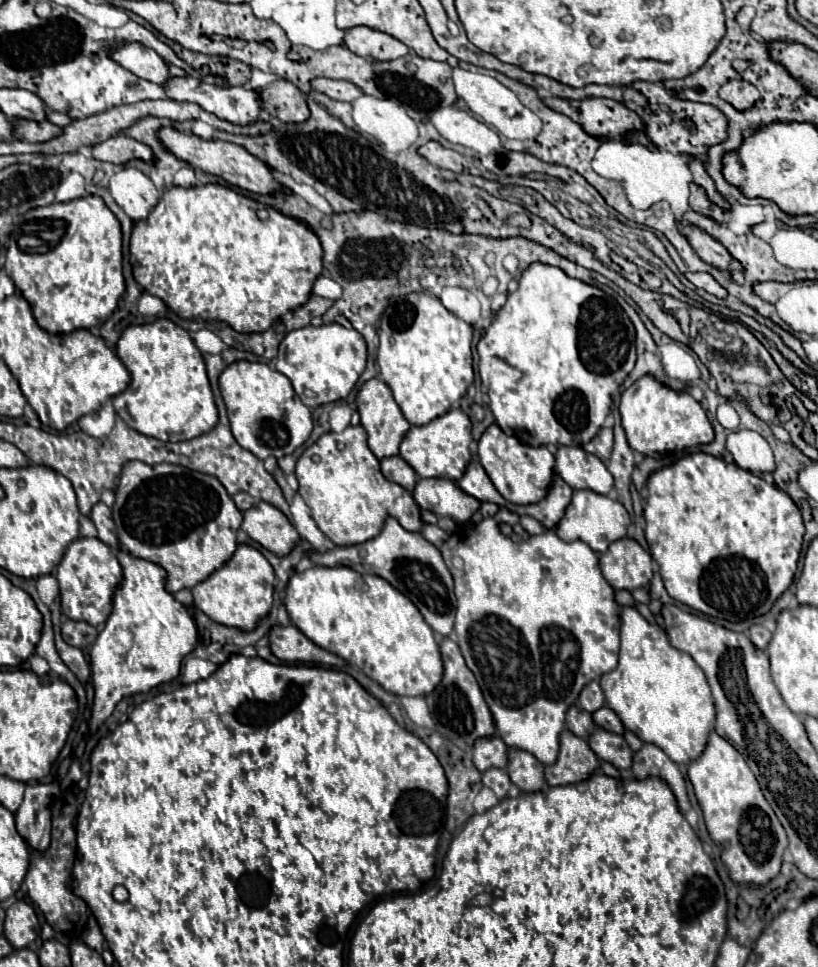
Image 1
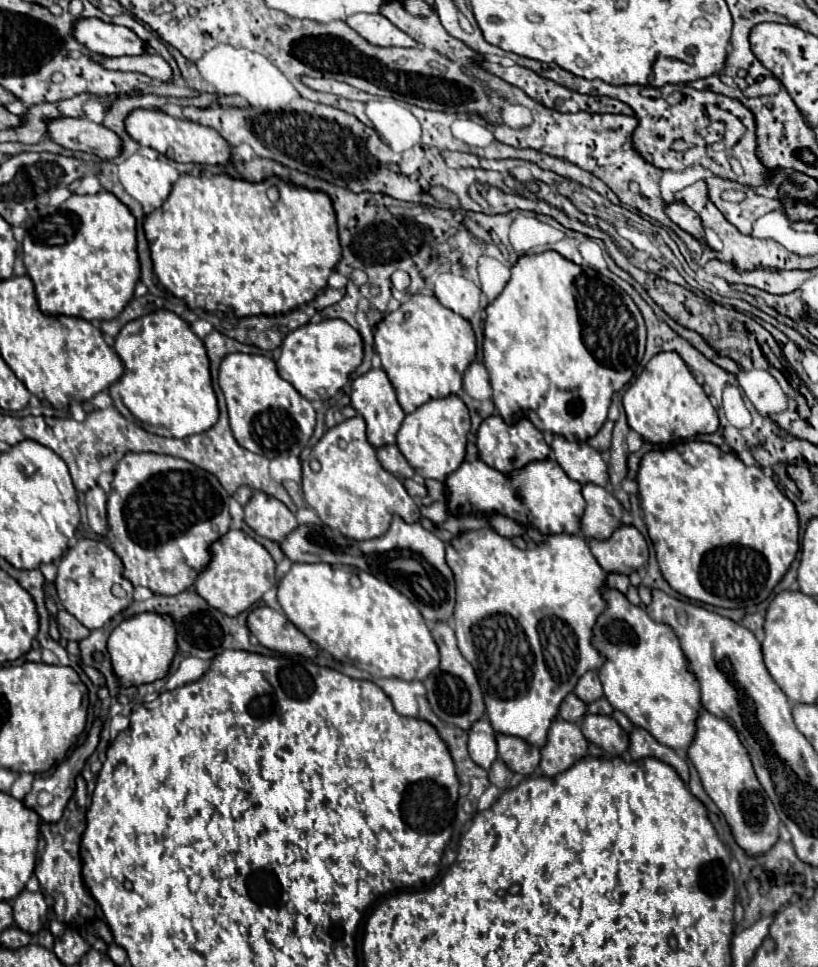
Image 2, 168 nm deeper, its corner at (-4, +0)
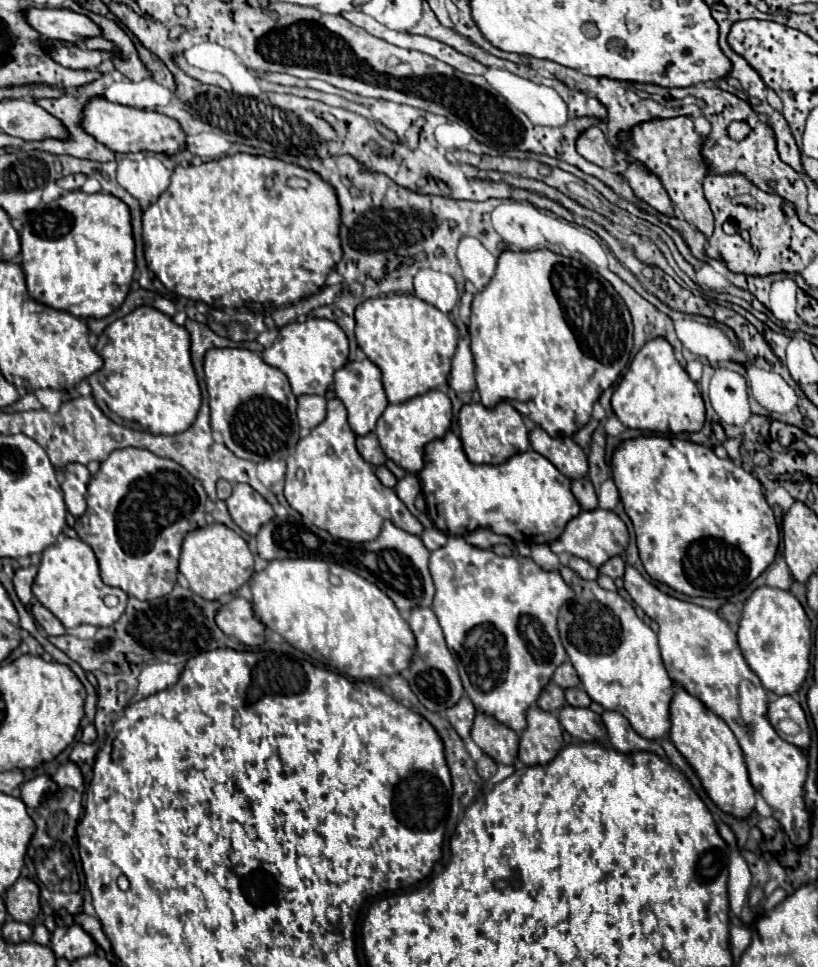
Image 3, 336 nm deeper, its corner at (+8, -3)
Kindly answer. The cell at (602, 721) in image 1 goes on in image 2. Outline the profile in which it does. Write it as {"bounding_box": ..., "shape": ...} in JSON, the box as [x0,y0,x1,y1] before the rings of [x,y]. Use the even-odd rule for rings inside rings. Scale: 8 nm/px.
{"bounding_box":[588,697,614,715],"shape":[[[602,697],[602,699],[592,701],[592,703],[588,705],[588,713],[592,713],[592,715],[612,715],[614,709],[612,709],[612,705]]]}

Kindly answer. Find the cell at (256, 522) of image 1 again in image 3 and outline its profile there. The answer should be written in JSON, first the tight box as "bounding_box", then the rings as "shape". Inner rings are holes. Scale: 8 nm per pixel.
{"bounding_box":[226,484,274,536],"shape":[[[234,484],[232,496],[226,500],[232,520],[250,536],[256,536],[258,528],[266,520],[274,518],[272,506],[248,484]]]}

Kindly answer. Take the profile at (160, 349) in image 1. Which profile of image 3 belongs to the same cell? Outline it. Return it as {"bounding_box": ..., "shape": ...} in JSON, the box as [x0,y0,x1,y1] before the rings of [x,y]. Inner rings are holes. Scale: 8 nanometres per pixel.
{"bounding_box":[88,306,200,434],"shape":[[[140,306],[104,328],[104,332],[98,336],[96,352],[104,360],[104,366],[88,376],[88,384],[92,386],[96,404],[102,406],[106,402],[110,412],[120,416],[122,420],[136,422],[146,432],[178,434],[190,428],[200,408],[200,388],[190,362],[190,334],[184,326],[174,324],[170,316],[162,314],[156,308]]]}

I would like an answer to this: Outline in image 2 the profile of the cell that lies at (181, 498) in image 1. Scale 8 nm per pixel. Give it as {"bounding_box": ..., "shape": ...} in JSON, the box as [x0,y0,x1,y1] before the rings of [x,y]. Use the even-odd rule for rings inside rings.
{"bounding_box":[108,453,230,595],"shape":[[[126,453],[122,457],[122,461],[118,463],[118,469],[114,471],[114,481],[112,481],[112,487],[114,491],[108,495],[108,525],[110,525],[110,531],[108,531],[108,543],[110,547],[116,551],[116,555],[122,559],[122,565],[124,565],[124,577],[132,581],[132,585],[144,585],[148,589],[152,589],[154,593],[158,595],[178,595],[186,589],[190,589],[198,575],[208,567],[212,555],[210,555],[210,545],[214,541],[218,541],[222,535],[226,535],[230,531],[230,511],[228,511],[228,501],[230,501],[230,495],[226,493],[226,489],[220,485],[220,481],[204,471],[204,469],[198,469],[196,465],[192,465],[190,461],[184,461],[184,459],[178,459],[178,457],[170,457],[170,455],[156,455],[156,453]]]}

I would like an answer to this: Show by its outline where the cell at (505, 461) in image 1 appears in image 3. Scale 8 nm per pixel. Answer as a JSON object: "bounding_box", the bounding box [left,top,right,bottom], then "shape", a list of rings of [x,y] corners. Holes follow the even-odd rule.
{"bounding_box":[458,402,530,464],"shape":[[[480,402],[464,404],[458,414],[458,426],[460,426],[460,440],[464,444],[464,452],[468,460],[474,464],[502,464],[512,454],[526,452],[530,446],[528,430],[522,422],[522,416],[508,402],[500,402],[494,408],[486,408]]]}

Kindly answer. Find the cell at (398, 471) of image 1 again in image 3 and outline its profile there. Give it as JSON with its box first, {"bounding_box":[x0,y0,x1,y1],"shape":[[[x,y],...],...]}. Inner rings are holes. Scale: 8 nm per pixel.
{"bounding_box":[356,432,386,466],"shape":[[[368,432],[366,436],[356,436],[356,448],[362,454],[362,458],[374,466],[384,464],[386,456],[378,444],[378,438],[374,436],[374,432]]]}

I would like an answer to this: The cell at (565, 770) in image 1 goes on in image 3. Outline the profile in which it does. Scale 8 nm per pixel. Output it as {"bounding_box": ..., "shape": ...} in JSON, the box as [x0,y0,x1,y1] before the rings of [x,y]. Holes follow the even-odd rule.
{"bounding_box":[518,706,562,764],"shape":[[[530,706],[526,710],[526,728],[520,732],[518,760],[524,764],[546,764],[562,748],[562,726],[556,714]]]}

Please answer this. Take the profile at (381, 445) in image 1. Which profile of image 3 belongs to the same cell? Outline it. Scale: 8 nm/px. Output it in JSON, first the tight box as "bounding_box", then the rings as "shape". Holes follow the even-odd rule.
{"bounding_box":[334,358,388,436],"shape":[[[368,358],[348,362],[348,364],[344,364],[342,368],[338,368],[334,372],[334,392],[348,410],[348,422],[350,422],[352,430],[360,436],[364,436],[366,432],[372,432],[378,416],[382,416],[382,412],[386,410],[388,398],[384,394],[380,376],[382,376],[380,368]]]}

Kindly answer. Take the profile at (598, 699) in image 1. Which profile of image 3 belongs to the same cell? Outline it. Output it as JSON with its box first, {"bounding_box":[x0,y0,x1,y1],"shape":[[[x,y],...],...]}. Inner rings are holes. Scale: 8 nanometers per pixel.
{"bounding_box":[552,660,580,688],"shape":[[[566,660],[564,664],[560,664],[554,674],[552,674],[552,682],[556,682],[560,688],[572,688],[572,686],[580,686],[578,674],[574,672],[574,666]]]}

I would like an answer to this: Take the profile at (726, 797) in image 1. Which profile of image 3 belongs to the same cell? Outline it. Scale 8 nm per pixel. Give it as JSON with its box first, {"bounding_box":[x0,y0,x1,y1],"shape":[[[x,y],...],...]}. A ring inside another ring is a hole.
{"bounding_box":[670,684,754,818],"shape":[[[674,684],[676,692],[670,702],[670,740],[684,754],[684,758],[692,764],[696,774],[702,780],[704,790],[714,800],[718,808],[738,818],[746,818],[754,810],[754,788],[748,778],[746,762],[738,740],[726,722],[708,710],[696,696],[688,694],[684,686]]]}

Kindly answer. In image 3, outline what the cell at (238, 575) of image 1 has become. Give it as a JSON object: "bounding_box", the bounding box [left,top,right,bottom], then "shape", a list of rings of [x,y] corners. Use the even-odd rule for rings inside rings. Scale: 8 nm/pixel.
{"bounding_box":[180,524,254,600],"shape":[[[208,524],[186,534],[182,542],[180,572],[190,582],[190,590],[206,600],[218,600],[224,594],[234,594],[242,584],[254,576],[254,556],[242,536],[224,524]]]}

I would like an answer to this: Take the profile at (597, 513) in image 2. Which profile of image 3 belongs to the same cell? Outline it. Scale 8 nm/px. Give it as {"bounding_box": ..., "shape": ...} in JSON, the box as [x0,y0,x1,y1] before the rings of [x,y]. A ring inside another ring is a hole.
{"bounding_box":[572,478,598,510],"shape":[[[576,478],[576,480],[572,480],[572,492],[574,492],[574,496],[578,498],[578,502],[582,504],[584,510],[598,506],[594,486],[592,486],[592,482],[588,478]]]}

